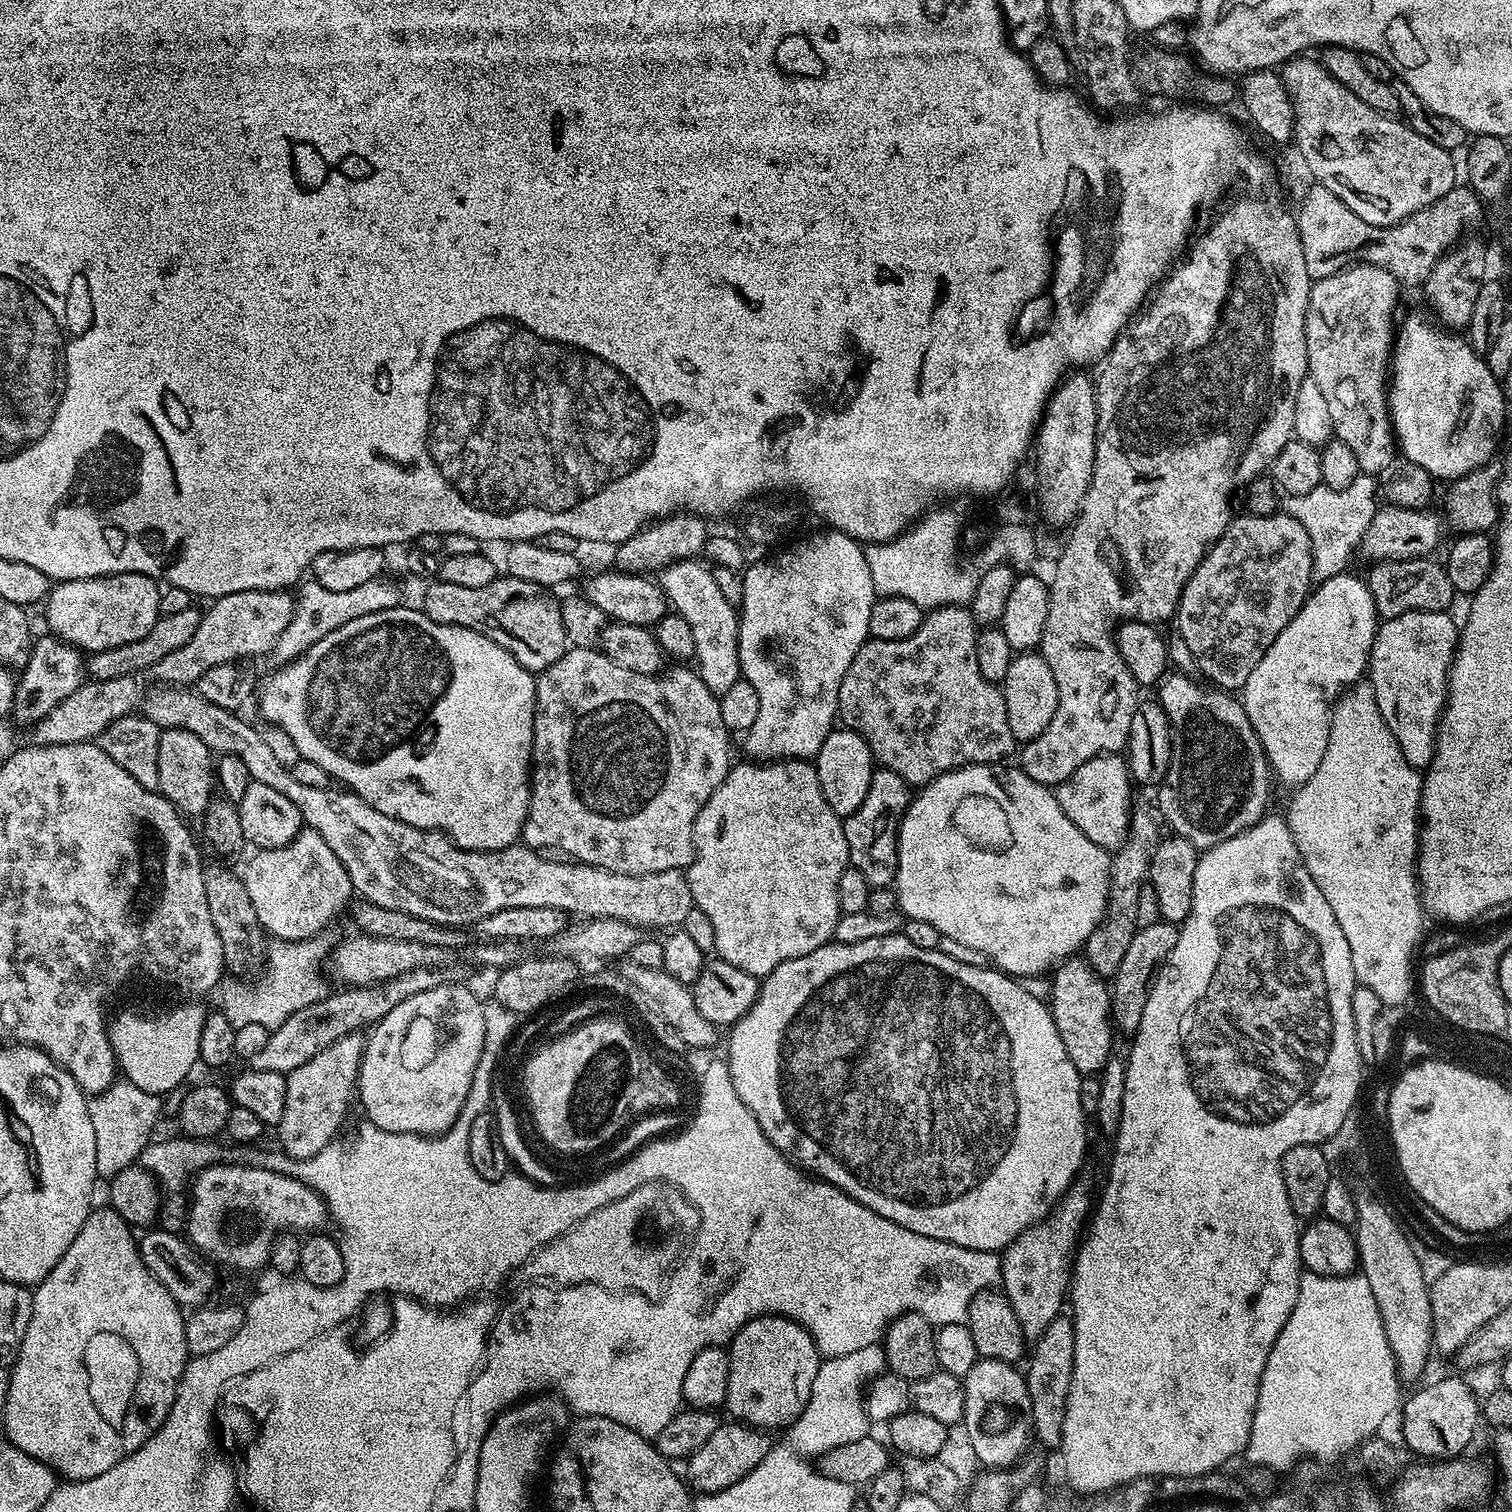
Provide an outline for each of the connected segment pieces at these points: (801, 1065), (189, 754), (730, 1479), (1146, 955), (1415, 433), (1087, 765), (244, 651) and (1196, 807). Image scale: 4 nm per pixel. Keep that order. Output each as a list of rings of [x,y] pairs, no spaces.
[[[903,934],[869,938],[866,942],[850,942],[849,944],[829,942],[823,944],[818,950],[810,950],[810,954],[802,954],[802,958],[790,958],[786,962],[782,962],[782,966],[778,966],[769,976],[763,977],[760,993],[754,1006],[750,1006],[750,1010],[737,1024],[731,1025],[729,1032],[732,1033],[728,1038],[726,1037],[726,1055],[731,1066],[734,1088],[738,1090],[746,1107],[758,1118],[758,1124],[762,1126],[766,1138],[770,1138],[773,1146],[785,1158],[795,1162],[801,1169],[807,1170],[813,1177],[825,1180],[835,1188],[841,1188],[847,1196],[862,1202],[862,1206],[874,1210],[874,1214],[878,1214],[882,1218],[890,1218],[890,1222],[898,1222],[898,1226],[906,1226],[906,1230],[910,1230],[914,1234],[922,1234],[926,1238],[950,1242],[954,1246],[962,1246],[979,1252],[1003,1253],[1004,1249],[1009,1248],[1031,1224],[1044,1219],[1079,1177],[1076,1175],[1079,1174],[1080,1167],[1084,1164],[1084,1155],[1088,1152],[1089,1120],[1082,1106],[1080,1071],[1076,1069],[1074,1062],[1068,1060],[1066,1046],[1062,1046],[1062,1038],[1058,1038],[1058,1026],[1054,1026],[1051,1007],[1045,1001],[1034,998],[1026,990],[1022,990],[1019,979],[1013,978],[995,967],[966,966],[966,962],[954,962],[954,958],[946,958],[946,954],[942,954],[938,950],[934,952],[918,950],[918,946],[914,946],[914,942],[910,942]]]
[[[163,729],[158,742],[158,782],[160,795],[171,802],[181,816],[203,817],[214,799],[214,753],[198,734],[190,734],[190,730]]]
[[[739,1422],[721,1423],[720,1428],[714,1430],[714,1435],[706,1441],[706,1446],[702,1446],[702,1450],[698,1450],[694,1455],[687,1457],[687,1483],[691,1485],[693,1489],[700,1488],[696,1490],[703,1490],[705,1493],[721,1492],[730,1486],[734,1486],[734,1482],[746,1478],[746,1474],[750,1474],[750,1470],[754,1470],[754,1466],[758,1466],[758,1462],[762,1462],[762,1458],[766,1458],[768,1452],[772,1451],[774,1440],[773,1437],[770,1438],[768,1436],[771,1435],[769,1435],[765,1429],[754,1428],[750,1424],[741,1424]]]
[[[1160,919],[1154,926],[1142,926],[1136,929],[1134,938],[1130,938],[1130,947],[1122,957],[1122,966],[1118,966],[1116,975],[1110,980],[1110,995],[1112,997],[1112,1022],[1117,1029],[1125,1032],[1128,1038],[1136,1035],[1142,1022],[1142,1010],[1146,1010],[1148,995],[1152,982],[1156,979],[1162,965],[1168,960],[1170,950],[1174,950],[1174,942],[1178,942],[1179,927],[1168,924]]]
[[[1408,316],[1405,320],[1403,317],[1395,329],[1388,411],[1399,455],[1409,464],[1422,466],[1429,477],[1451,482],[1478,470],[1495,457],[1492,455],[1504,432],[1504,392],[1500,389],[1501,381],[1491,372],[1487,359],[1475,352],[1463,335],[1452,330],[1436,332],[1437,325],[1425,316]]]
[[[1097,754],[1090,762],[1082,762],[1070,778],[1055,785],[1058,806],[1062,806],[1062,814],[1094,842],[1094,846],[1105,850],[1115,850],[1126,838],[1128,824],[1132,820],[1132,788],[1134,781],[1128,771],[1128,762],[1120,754]]]
[[[242,590],[238,594],[226,594],[215,597],[212,604],[201,615],[198,630],[194,630],[194,638],[186,642],[186,646],[166,654],[162,662],[154,662],[150,676],[164,686],[195,685],[206,670],[214,670],[214,666],[235,664],[247,661],[247,656],[265,656],[282,638],[282,630],[290,626],[290,618],[296,609],[293,593],[288,590],[271,592],[270,590]]]
[[[1179,670],[1173,671],[1171,674],[1165,675],[1164,679],[1158,685],[1158,703],[1162,706],[1162,710],[1168,719],[1168,725],[1172,731],[1172,761],[1168,767],[1168,772],[1164,775],[1164,781],[1158,785],[1160,792],[1160,812],[1164,815],[1163,823],[1172,827],[1171,831],[1177,836],[1186,838],[1193,844],[1197,850],[1205,848],[1213,848],[1216,844],[1226,842],[1226,838],[1234,838],[1238,834],[1242,834],[1250,826],[1254,826],[1266,815],[1268,808],[1268,776],[1270,780],[1270,765],[1268,763],[1268,755],[1264,752],[1262,742],[1258,738],[1258,734],[1252,729],[1250,718],[1246,714],[1243,703],[1239,699],[1236,700],[1231,691],[1221,690],[1215,686],[1205,686],[1203,683],[1195,684],[1191,675],[1185,674]]]

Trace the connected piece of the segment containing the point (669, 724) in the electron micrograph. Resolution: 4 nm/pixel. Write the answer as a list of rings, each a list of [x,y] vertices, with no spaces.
[[[572,646],[562,658],[558,658],[558,662],[554,662],[545,672],[536,676],[536,717],[532,735],[530,795],[528,817],[522,833],[523,843],[527,847],[551,850],[561,857],[571,858],[582,864],[598,866],[611,872],[630,874],[631,876],[654,874],[662,870],[684,870],[696,859],[696,847],[692,841],[694,822],[698,818],[702,806],[706,806],[710,794],[714,794],[714,790],[718,790],[718,786],[728,773],[730,731],[725,722],[722,722],[722,710],[717,693],[708,689],[706,682],[702,682],[699,674],[695,671],[687,672],[684,668],[687,667],[676,666],[673,672],[665,671],[663,674],[648,676],[623,669],[600,650]]]

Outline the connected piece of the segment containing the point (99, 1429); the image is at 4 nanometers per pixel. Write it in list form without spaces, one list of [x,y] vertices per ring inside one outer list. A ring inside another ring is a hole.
[[[97,1207],[88,1213],[82,1230],[78,1230],[78,1238],[70,1242],[70,1250],[62,1254],[58,1266],[54,1266],[54,1270],[46,1274],[43,1282],[35,1285],[32,1294],[34,1310],[30,1314],[30,1326],[26,1326],[26,1338],[22,1338],[20,1351],[16,1353],[14,1363],[11,1365],[6,1406],[2,1409],[2,1416],[4,1416],[2,1432],[9,1442],[18,1446],[18,1450],[30,1454],[30,1458],[51,1468],[68,1482],[89,1480],[98,1474],[106,1474],[110,1466],[134,1454],[134,1450],[141,1448],[159,1430],[162,1422],[166,1422],[166,1418],[172,1412],[176,1388],[184,1376],[184,1367],[188,1365],[190,1359],[184,1329],[186,1316],[181,1305],[177,1304],[175,1298],[168,1293],[166,1286],[162,1286],[162,1282],[158,1282],[158,1278],[154,1278],[154,1274],[146,1270],[140,1257],[137,1237],[135,1235],[132,1237],[133,1229],[130,1225],[113,1208],[103,1207]]]

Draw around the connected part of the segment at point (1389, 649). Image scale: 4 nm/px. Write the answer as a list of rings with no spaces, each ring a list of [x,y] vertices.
[[[1411,612],[1402,614],[1398,618],[1384,620],[1376,629],[1376,641],[1372,647],[1372,653],[1368,659],[1367,675],[1370,677],[1370,683],[1374,690],[1374,698],[1378,702],[1378,710],[1382,710],[1382,718],[1386,718],[1386,726],[1394,734],[1394,742],[1402,750],[1402,758],[1410,762],[1410,766],[1421,770],[1427,769],[1428,763],[1432,761],[1432,755],[1436,753],[1436,730],[1440,727],[1440,717],[1444,714],[1444,703],[1448,700],[1448,674],[1452,670],[1452,660],[1456,657],[1456,645],[1460,639],[1460,628],[1451,620],[1448,612]]]

